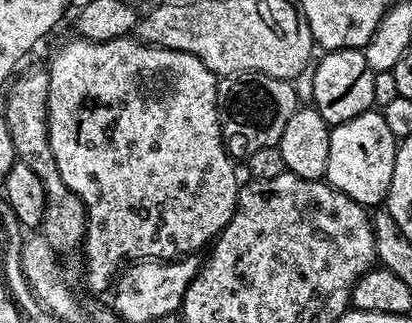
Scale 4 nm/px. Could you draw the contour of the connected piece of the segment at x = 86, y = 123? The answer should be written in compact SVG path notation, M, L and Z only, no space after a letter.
M132 36L105 42L89 42L86 38L77 37L75 41L66 43L53 56L52 63L47 63L46 66L50 84L48 135L54 160L58 164L58 172L62 172L62 180L66 180L66 188L70 188L70 192L79 196L84 209L88 211L88 230L92 234L92 247L96 255L92 262L92 271L87 277L91 281L104 282L113 273L112 278L118 268L123 267L129 260L173 260L200 252L204 245L207 247L223 232L226 224L232 219L238 193L236 170L232 167L235 165L224 148L224 137L220 135L220 114L216 110L217 75L211 74L206 64L198 60L198 56L167 50L161 46L147 46Z

